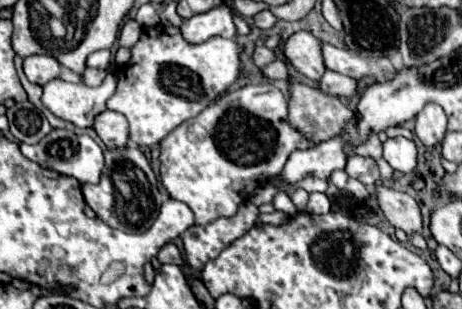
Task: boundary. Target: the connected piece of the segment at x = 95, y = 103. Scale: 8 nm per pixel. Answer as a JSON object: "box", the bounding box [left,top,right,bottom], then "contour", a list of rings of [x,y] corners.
{"box":[43,76,115,126],"contour":[[[109,76],[101,86],[89,88],[85,84],[71,84],[51,80],[43,86],[43,104],[59,118],[79,126],[93,126],[93,118],[105,110],[105,102],[115,92],[115,78]]]}

